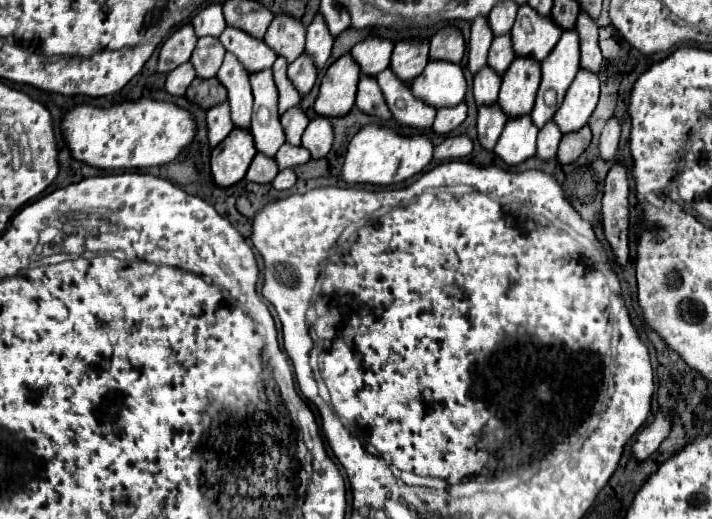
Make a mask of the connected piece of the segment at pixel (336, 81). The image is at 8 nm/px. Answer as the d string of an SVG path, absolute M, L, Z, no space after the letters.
M345 54L333 62L321 80L313 110L325 118L339 118L349 114L355 104L359 74L361 72L351 54Z

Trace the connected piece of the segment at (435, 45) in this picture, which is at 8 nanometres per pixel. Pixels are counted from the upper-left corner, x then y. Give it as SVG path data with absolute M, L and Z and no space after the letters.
M453 26L441 28L431 38L429 60L447 60L447 62L459 64L463 54L465 54L465 42L463 42L463 36L457 28L453 28Z

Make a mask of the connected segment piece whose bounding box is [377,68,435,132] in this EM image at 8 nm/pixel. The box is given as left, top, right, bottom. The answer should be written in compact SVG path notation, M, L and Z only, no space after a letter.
M389 68L383 70L379 76L379 88L387 100L387 106L393 114L393 120L399 126L417 128L427 132L435 120L435 108L427 104L419 104L419 100L411 94L411 88L403 84Z

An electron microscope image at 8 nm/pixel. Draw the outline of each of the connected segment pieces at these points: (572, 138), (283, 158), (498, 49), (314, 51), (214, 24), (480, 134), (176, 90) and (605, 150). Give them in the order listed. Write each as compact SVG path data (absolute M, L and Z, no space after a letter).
M589 126L581 128L575 134L563 136L563 140L559 144L559 152L557 152L559 164L571 164L571 162L575 162L587 150L589 142L591 142L591 130L589 130Z
M283 144L279 148L279 152L275 154L275 162L277 162L277 168L283 170L283 168L295 168L295 166L301 166L305 162L309 162L311 156L305 148L301 146L291 146L291 144Z
M509 34L493 38L493 44L491 44L491 50L489 50L489 60L487 60L489 68L493 68L499 76L503 76L513 60L515 60L515 54L513 54L513 48L511 48Z
M317 14L315 20L307 26L307 42L305 42L305 54L313 58L315 68L321 72L325 62L331 56L333 38L327 32L327 26L323 24L323 18Z
M211 4L211 6L203 8L201 12L197 12L195 18L191 20L191 24L193 24L197 38L201 38L201 36L219 38L223 28L227 28L225 18L223 18L223 10L219 4Z
M497 104L479 108L477 138L479 138L479 144L485 150L493 150L493 146L497 144L497 140L501 136L501 130L503 130L505 122L507 122L507 116L501 112L501 108Z
M189 62L181 64L179 68L175 68L173 72L167 74L167 80L165 80L165 90L171 94L171 96L183 96L185 90L189 88L189 84L193 82L195 78L195 70L191 68Z
M611 118L607 122L607 126L603 128L603 134L601 134L601 140L599 140L599 158L603 158L605 162L615 158L619 134L621 134L621 124L617 122L617 118Z

